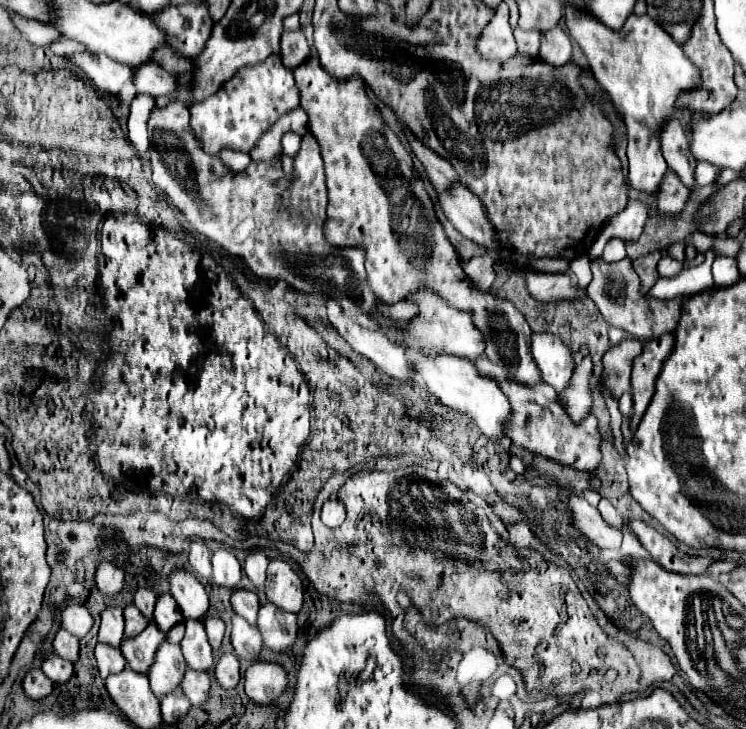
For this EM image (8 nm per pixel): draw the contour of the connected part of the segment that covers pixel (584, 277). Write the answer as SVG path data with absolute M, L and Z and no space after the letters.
M579 257L579 259L571 261L571 273L575 275L577 285L579 285L581 289L585 289L585 287L591 283L591 279L593 279L589 263L591 263L591 261L589 261L589 257Z

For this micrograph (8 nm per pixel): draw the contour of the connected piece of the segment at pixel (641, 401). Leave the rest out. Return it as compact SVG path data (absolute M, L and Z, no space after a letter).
M663 335L657 337L655 341L647 341L643 345L643 353L635 359L633 363L633 375L631 375L631 385L633 385L633 419L631 419L631 431L635 431L637 423L641 421L653 393L655 393L655 381L663 369L663 363L671 355L675 345L673 335Z

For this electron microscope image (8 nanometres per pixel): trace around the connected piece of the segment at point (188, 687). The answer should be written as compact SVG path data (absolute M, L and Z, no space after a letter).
M187 669L181 681L181 689L185 697L191 701L191 705L199 707L209 699L209 675L205 671Z

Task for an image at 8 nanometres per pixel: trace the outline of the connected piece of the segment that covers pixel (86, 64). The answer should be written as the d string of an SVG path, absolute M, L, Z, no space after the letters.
M79 53L69 57L71 63L75 63L79 69L83 69L87 73L87 77L91 77L91 81L111 93L111 95L119 95L121 87L125 83L131 83L133 79L133 69L129 65L117 63L107 55L91 55L91 53Z

